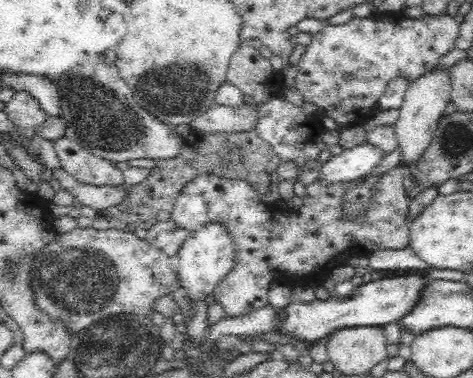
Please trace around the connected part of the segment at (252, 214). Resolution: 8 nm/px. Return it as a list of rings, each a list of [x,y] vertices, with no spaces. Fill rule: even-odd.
[[[397,166],[395,169],[378,177],[372,185],[372,199],[368,209],[356,218],[346,216],[343,211],[343,195],[354,185],[354,181],[342,181],[336,185],[324,185],[321,181],[305,187],[303,207],[288,213],[282,213],[276,204],[266,204],[260,199],[257,190],[244,180],[230,180],[216,174],[204,174],[195,177],[182,188],[175,203],[172,220],[177,227],[190,233],[206,223],[220,223],[229,231],[236,246],[236,261],[232,271],[213,289],[214,301],[220,303],[226,317],[238,317],[268,305],[268,290],[271,283],[305,284],[318,282],[330,275],[330,272],[346,263],[348,257],[368,256],[373,251],[385,249],[404,249],[409,245],[409,212],[411,199],[406,194],[408,182],[406,169]]]

